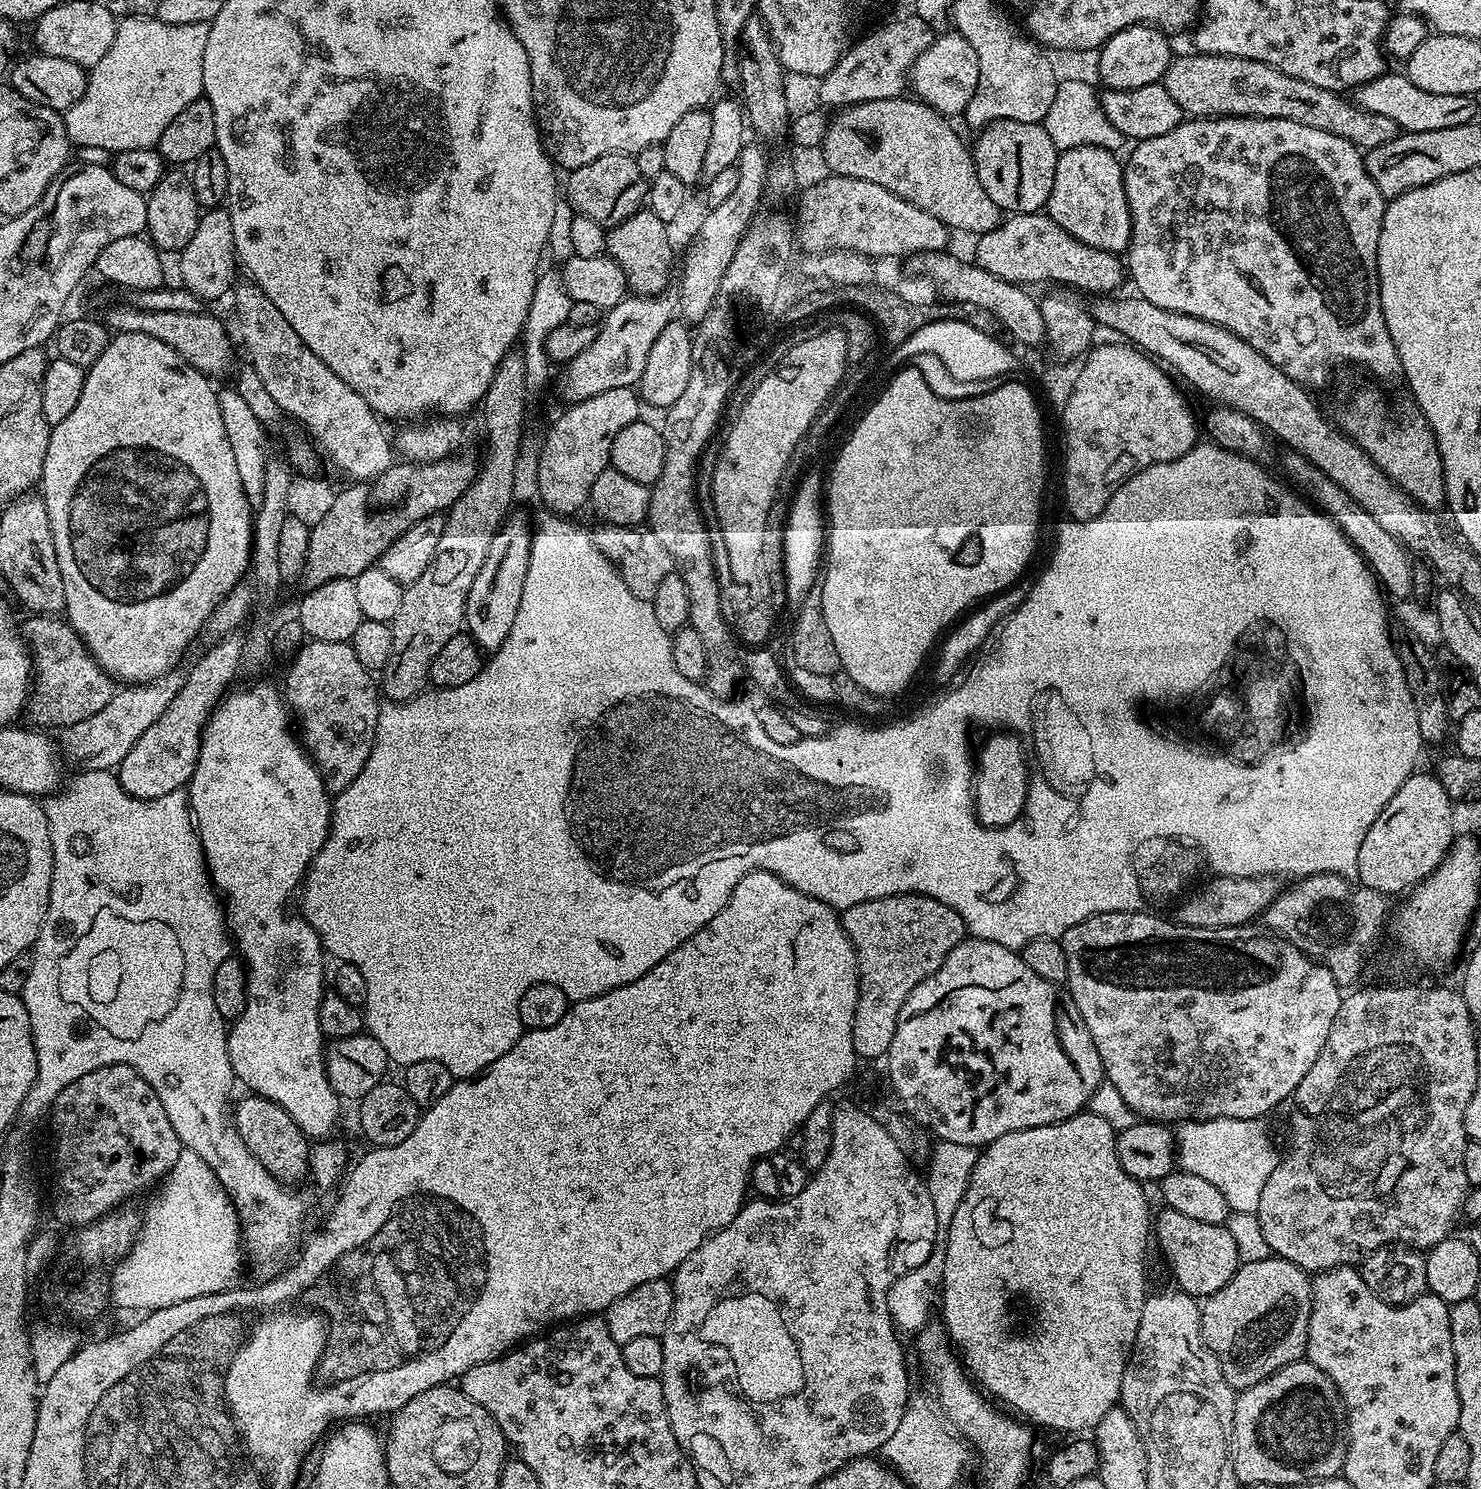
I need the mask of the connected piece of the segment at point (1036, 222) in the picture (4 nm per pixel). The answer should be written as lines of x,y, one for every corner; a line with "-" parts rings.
1040,212
1009,215
994,230
979,233
975,240
974,263
990,274
998,274
998,278
1011,284
1033,286
1043,280
1053,280
1056,286
1073,284
1084,292
1112,294
1126,280
1126,268
1117,253
1098,250
1094,246
1086,246
1086,242
1078,242
1078,238
1062,230
1058,222

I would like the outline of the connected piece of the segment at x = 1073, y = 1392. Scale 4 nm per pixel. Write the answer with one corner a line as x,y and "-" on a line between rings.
1085,1110
1079,1112
1077,1116
1066,1118
1061,1124
1034,1126
1030,1130
1014,1130
1010,1134
1002,1134
1002,1138
998,1138
994,1142
983,1145
982,1151
977,1155
974,1170
970,1174
970,1182
966,1186
966,1194
962,1194
962,1202
958,1202
958,1210
954,1210
954,1218
950,1222
946,1233
948,1241
944,1244
944,1264
942,1263
942,1285
944,1284
944,1321
942,1321
942,1324
947,1331
949,1341
954,1345
959,1359
966,1365
967,1371
970,1373
973,1381
993,1401
999,1402
1005,1409
1011,1410
1017,1417
1023,1418
1032,1426
1041,1424
1044,1428
1057,1428
1060,1432
1080,1434
1083,1433
1080,1432
1083,1428
1088,1428
1088,1430
1095,1429
1096,1424
1102,1422
1105,1414
1111,1408
1117,1407
1120,1398
1122,1374
1126,1370
1126,1366
1132,1355
1132,1347
1136,1341
1138,1326
1142,1318
1142,1306
1146,1299
1146,1291
1144,1292
1144,1263
1148,1260
1148,1240
1150,1244
1150,1237
1154,1232
1154,1220
1150,1212
1148,1216
1148,1196
1144,1193
1145,1185
1141,1181
1130,1178
1130,1174
1126,1174
1126,1170
1122,1170
1122,1162
1118,1162
1116,1133
1117,1129
1112,1128
1110,1122
1106,1122
1106,1118
1102,1118
1090,1110

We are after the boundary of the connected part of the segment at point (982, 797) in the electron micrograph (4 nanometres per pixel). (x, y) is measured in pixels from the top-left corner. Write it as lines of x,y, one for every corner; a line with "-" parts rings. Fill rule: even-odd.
1010,732
990,737
980,754
978,778
977,819
984,827
1004,827
1020,816
1028,797
1030,771
1026,764
1021,740

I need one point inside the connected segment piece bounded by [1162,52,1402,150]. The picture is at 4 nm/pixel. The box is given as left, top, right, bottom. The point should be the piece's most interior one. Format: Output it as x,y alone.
1205,86

